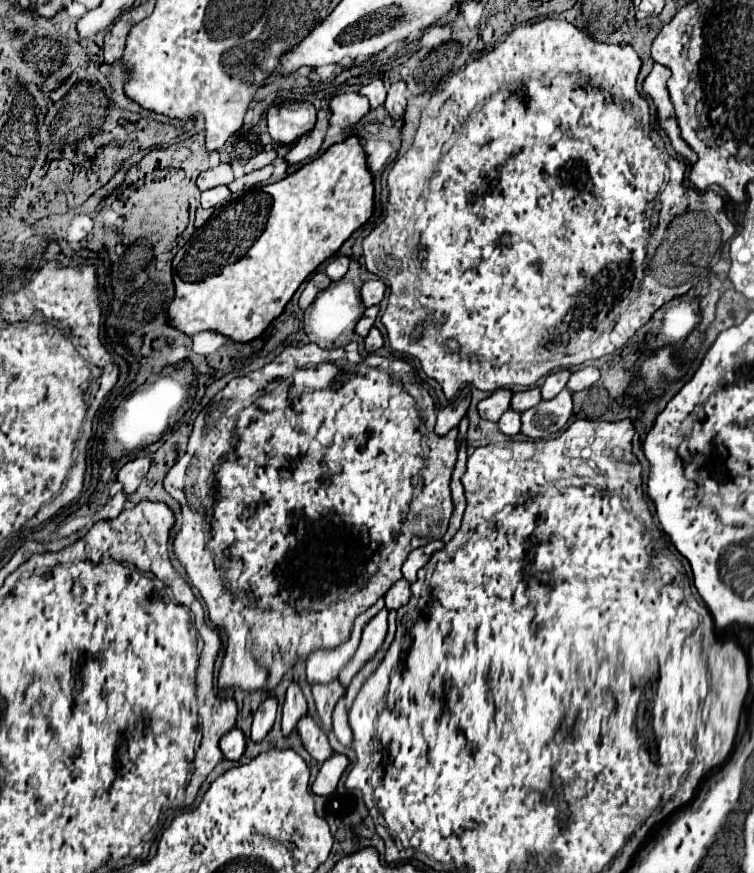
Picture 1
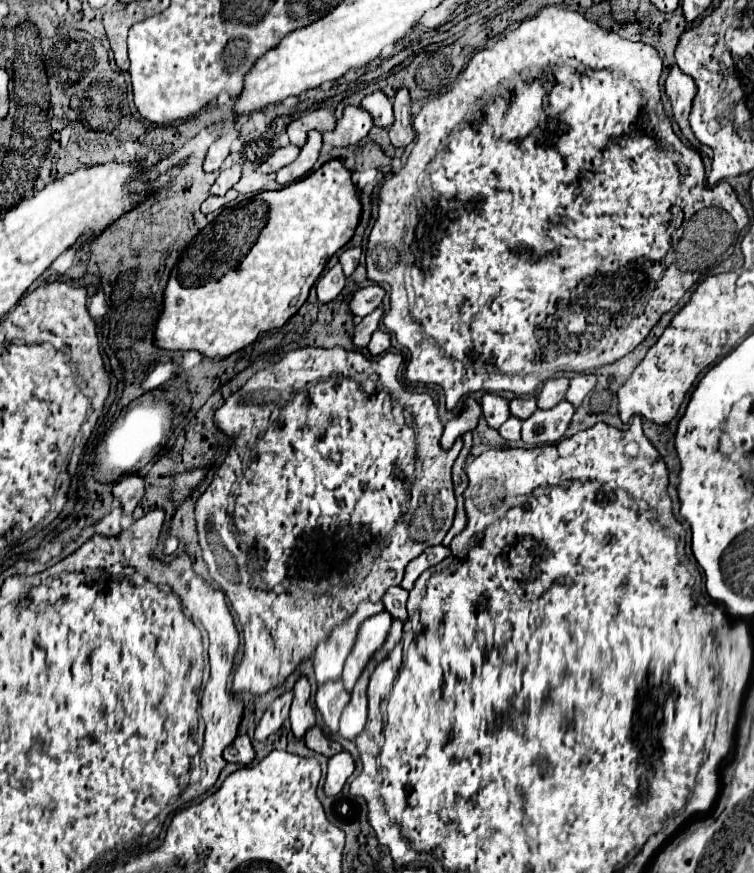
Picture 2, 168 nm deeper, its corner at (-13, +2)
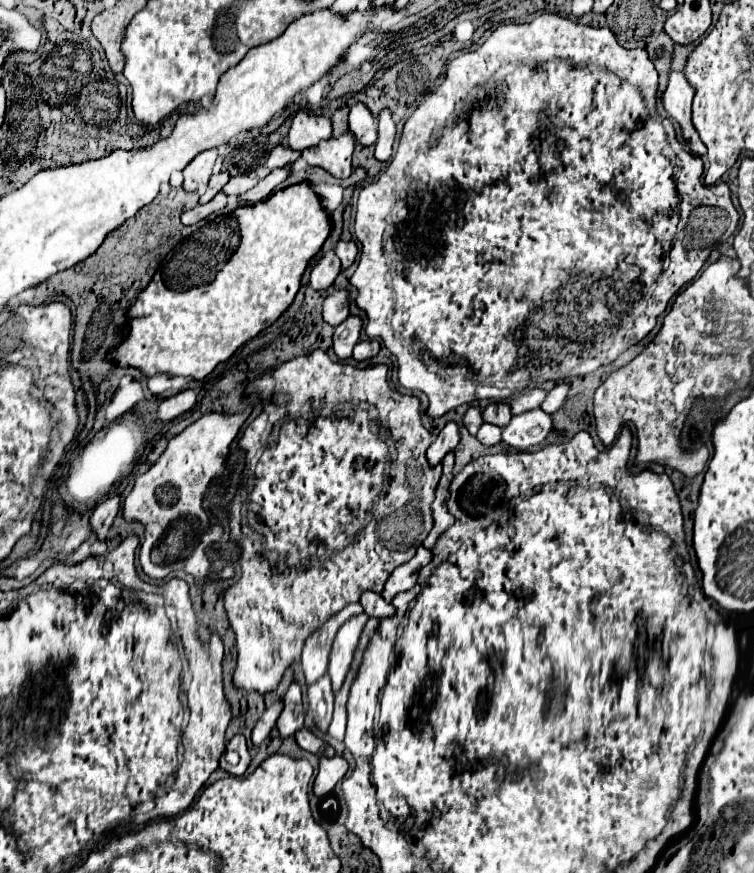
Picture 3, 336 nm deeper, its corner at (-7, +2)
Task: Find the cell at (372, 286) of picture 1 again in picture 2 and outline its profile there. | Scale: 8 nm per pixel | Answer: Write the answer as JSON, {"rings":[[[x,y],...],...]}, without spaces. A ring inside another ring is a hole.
{"rings":[[[377,284],[361,288],[361,290],[357,290],[353,294],[353,298],[349,302],[349,312],[353,316],[363,318],[363,316],[367,316],[371,310],[375,310],[381,304],[383,296],[385,296],[385,290],[381,286],[377,286]]]}

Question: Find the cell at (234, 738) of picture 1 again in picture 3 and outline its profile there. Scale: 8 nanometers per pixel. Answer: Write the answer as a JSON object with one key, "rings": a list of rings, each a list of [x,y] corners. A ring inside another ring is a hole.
{"rings":[[[237,734],[231,738],[231,742],[227,742],[227,750],[221,756],[221,768],[227,770],[233,776],[243,776],[247,766],[251,762],[251,754],[245,742],[243,734]]]}

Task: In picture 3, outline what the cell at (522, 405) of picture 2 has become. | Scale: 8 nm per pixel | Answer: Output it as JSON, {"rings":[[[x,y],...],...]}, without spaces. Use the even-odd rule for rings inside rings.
{"rings":[[[491,402],[483,410],[483,420],[489,424],[495,424],[495,426],[507,426],[511,418],[513,418],[513,414],[509,412],[507,402]]]}

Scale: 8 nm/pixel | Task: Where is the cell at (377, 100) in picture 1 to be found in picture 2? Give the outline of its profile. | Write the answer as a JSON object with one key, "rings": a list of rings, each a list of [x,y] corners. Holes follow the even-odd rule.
{"rings":[[[373,92],[369,96],[365,96],[361,100],[361,108],[367,110],[373,118],[373,124],[379,128],[389,130],[393,124],[393,108],[391,108],[391,100],[383,94],[383,92]]]}

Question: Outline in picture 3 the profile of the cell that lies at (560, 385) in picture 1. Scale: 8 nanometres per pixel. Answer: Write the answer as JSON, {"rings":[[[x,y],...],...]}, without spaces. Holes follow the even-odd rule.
{"rings":[[[531,388],[525,394],[521,394],[515,400],[511,400],[511,410],[513,410],[513,414],[523,414],[523,412],[541,408],[541,400],[545,400],[545,396],[547,396],[547,390]]]}

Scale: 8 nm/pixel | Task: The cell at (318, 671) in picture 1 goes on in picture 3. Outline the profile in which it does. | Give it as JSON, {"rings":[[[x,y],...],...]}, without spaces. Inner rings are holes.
{"rings":[[[357,602],[355,604],[349,604],[341,612],[337,612],[335,616],[331,616],[317,632],[313,632],[307,638],[305,648],[303,648],[303,658],[301,658],[307,684],[313,684],[321,676],[327,674],[327,668],[329,668],[329,652],[331,652],[335,634],[337,634],[337,630],[349,618],[353,618],[357,614],[361,614],[361,604],[357,604]]]}

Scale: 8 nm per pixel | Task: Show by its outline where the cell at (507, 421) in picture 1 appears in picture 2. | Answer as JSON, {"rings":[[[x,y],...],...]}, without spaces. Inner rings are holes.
{"rings":[[[511,416],[505,424],[499,426],[499,434],[501,434],[505,440],[519,440],[519,438],[521,438],[521,436],[519,436],[519,428],[521,428],[521,422]]]}

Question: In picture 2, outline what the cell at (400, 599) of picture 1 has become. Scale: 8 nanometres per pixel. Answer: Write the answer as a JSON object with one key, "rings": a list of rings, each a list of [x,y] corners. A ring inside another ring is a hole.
{"rings":[[[393,586],[385,592],[383,596],[383,606],[385,606],[385,612],[389,612],[393,618],[405,622],[407,620],[407,598],[409,598],[409,592],[399,588],[399,586]]]}

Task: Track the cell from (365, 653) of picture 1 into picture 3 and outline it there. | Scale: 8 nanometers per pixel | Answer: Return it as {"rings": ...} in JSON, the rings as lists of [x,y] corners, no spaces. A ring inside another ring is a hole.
{"rings":[[[365,614],[353,616],[351,620],[347,620],[343,624],[343,628],[335,636],[331,658],[329,658],[329,678],[333,682],[335,692],[337,692],[337,688],[341,688],[341,684],[345,682],[345,676],[349,674],[353,654],[355,654],[355,648],[359,644],[359,638],[361,638],[361,632],[363,632],[367,620],[369,620],[369,616],[365,616]]]}

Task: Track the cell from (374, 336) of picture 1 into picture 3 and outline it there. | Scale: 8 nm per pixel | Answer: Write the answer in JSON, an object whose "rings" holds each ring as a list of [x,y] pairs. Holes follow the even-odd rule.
{"rings":[[[361,340],[355,350],[353,350],[353,358],[355,360],[369,360],[379,352],[381,344],[377,340]]]}

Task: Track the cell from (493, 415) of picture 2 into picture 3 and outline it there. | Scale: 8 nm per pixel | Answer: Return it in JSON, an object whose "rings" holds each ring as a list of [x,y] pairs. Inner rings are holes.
{"rings":[[[471,406],[463,418],[463,424],[469,428],[471,434],[475,434],[481,428],[481,406]]]}

